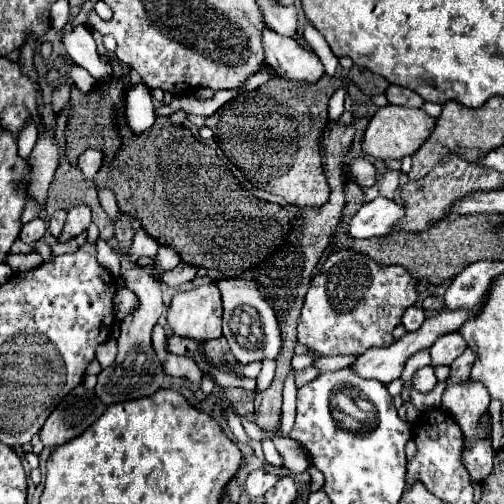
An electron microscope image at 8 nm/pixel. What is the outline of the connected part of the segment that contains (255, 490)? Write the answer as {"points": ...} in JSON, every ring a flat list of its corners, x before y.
{"points":[[265,468,255,470,255,472,249,474,249,478,247,478,247,482,245,482,245,490,247,490,247,494,249,494,251,498,259,498,259,496,263,496,269,488,273,488,279,478,281,478,279,474,269,472,269,470,265,470]]}

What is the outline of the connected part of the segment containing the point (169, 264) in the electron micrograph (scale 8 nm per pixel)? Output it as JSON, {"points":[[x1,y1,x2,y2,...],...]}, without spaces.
{"points":[[159,244,159,250,153,258,151,266,135,266,129,270,121,270,117,274,119,280,125,282,125,286,137,296,139,300,139,308,133,314,127,314,121,320,121,336,119,336,119,352,115,362,105,368,99,374,99,382,95,386,97,396,101,396,101,400,105,400,105,404,117,404,117,402,125,402,125,400,137,400,137,398,145,398,155,394,165,380,165,372,161,368,161,362,157,360,157,354,153,350,151,344,151,332,153,326,157,324,161,312,163,312,163,300,161,300,161,274,167,270,173,270,177,264,181,262,179,254,173,252,173,248]]}

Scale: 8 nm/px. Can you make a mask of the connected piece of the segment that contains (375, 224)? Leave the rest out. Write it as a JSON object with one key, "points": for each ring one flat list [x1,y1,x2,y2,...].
{"points":[[375,198,373,202,359,208,359,212,347,222,347,236,349,238,373,238,373,236,387,236,393,232,393,224,403,216,405,208,401,204]]}

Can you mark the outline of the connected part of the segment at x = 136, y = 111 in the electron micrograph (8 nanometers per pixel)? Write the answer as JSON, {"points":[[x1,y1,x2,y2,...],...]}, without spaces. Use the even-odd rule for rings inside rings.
{"points":[[145,84,133,86,127,92,127,124,139,136,141,132,149,130,155,122,153,114,153,98,151,90]]}

